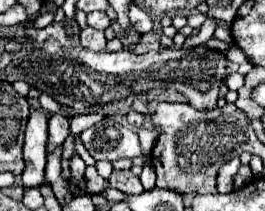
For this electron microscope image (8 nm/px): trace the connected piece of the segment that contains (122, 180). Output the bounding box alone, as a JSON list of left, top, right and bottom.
[109,170,143,194]

